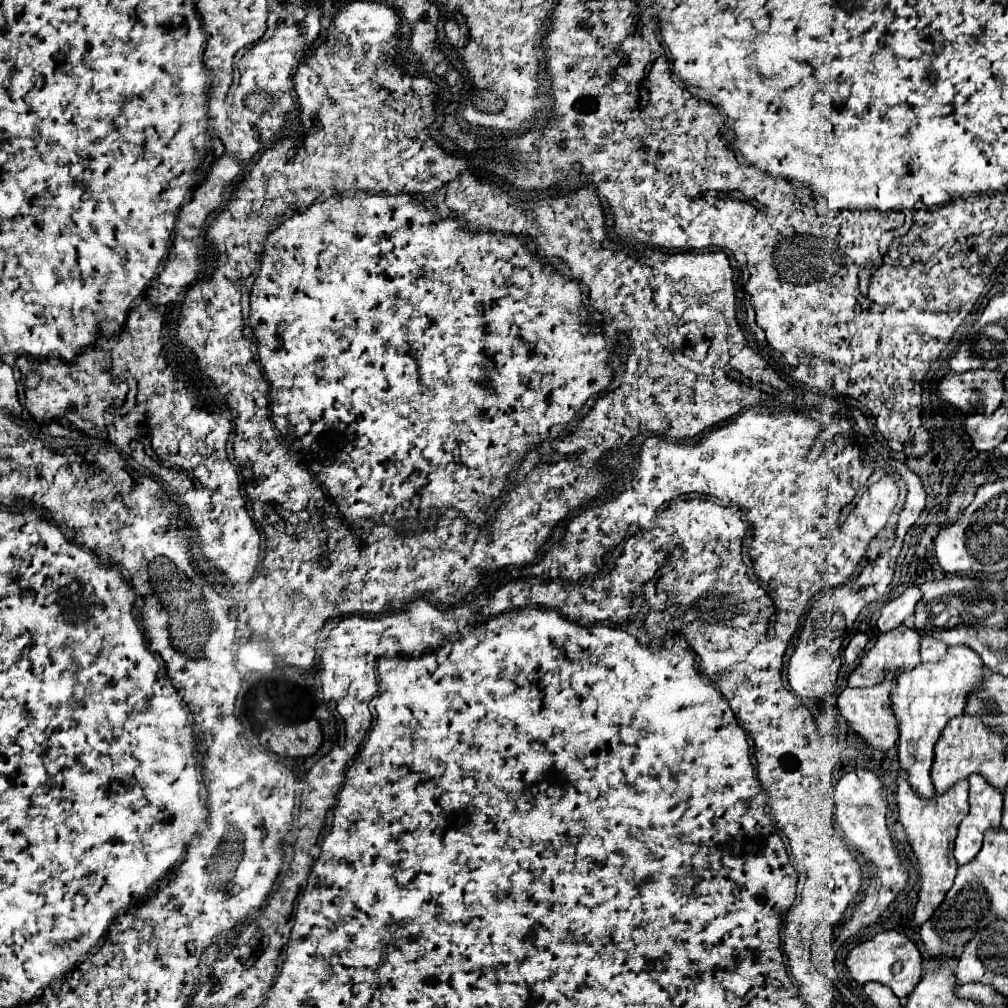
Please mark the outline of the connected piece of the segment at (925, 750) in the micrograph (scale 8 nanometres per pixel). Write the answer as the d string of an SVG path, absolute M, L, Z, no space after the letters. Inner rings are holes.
M958 644L950 646L942 660L922 662L896 678L896 688L892 692L892 710L900 724L900 738L896 744L900 766L908 774L908 782L914 786L914 790L924 798L934 796L934 786L930 780L934 744L948 720L964 712L970 692L982 686L982 676L984 662L980 660L980 656L970 646Z

